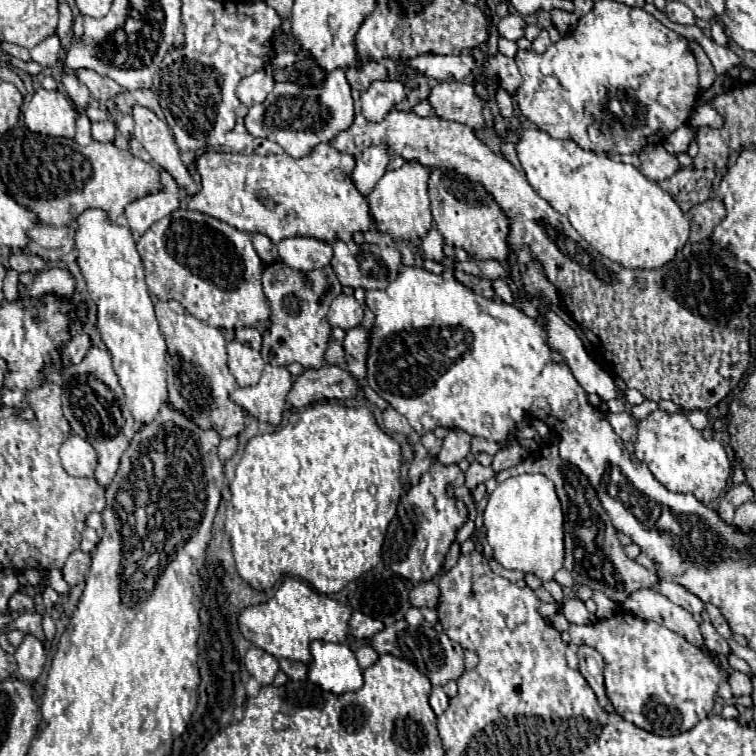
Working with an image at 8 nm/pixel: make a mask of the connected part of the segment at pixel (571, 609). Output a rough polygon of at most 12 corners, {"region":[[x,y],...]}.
{"region":[[577,597],[565,599],[561,611],[569,623],[587,625],[583,601]]}

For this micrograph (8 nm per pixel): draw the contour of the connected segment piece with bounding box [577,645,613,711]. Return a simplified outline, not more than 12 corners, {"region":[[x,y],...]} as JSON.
{"region":[[579,647],[579,671],[605,711],[613,707],[603,685],[603,657],[593,647]]}

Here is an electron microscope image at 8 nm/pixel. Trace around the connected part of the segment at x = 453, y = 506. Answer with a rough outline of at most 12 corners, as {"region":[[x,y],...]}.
{"region":[[433,459],[399,499],[383,561],[411,583],[439,575],[469,517],[447,495],[465,473]]}

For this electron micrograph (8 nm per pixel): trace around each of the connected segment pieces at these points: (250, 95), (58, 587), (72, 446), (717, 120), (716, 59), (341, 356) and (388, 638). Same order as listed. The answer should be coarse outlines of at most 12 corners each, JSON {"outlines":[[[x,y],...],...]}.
{"outlines":[[[265,71],[241,79],[237,97],[243,105],[263,103],[275,81]],[[59,569],[49,571],[49,583],[57,593],[67,595],[69,585],[65,583]],[[71,435],[61,445],[61,461],[73,477],[93,477],[95,449]],[[713,103],[695,107],[691,125],[723,127],[723,117]],[[645,5],[669,29],[683,33],[705,49],[717,75],[741,65],[729,47],[713,43],[697,27],[671,23],[655,5]],[[331,341],[325,353],[329,365],[345,367],[345,351],[339,341]],[[405,619],[371,645],[415,665],[431,685],[457,681],[463,647]]]}

